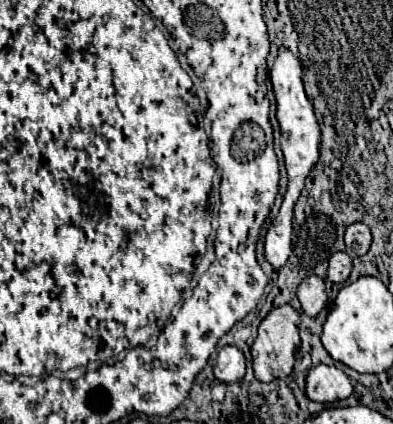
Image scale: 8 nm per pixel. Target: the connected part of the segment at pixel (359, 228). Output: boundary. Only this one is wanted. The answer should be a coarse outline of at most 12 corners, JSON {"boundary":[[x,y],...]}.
{"boundary":[[352,223],[344,243],[350,257],[368,253],[368,225]]}

